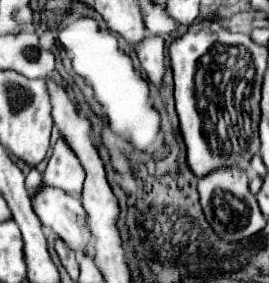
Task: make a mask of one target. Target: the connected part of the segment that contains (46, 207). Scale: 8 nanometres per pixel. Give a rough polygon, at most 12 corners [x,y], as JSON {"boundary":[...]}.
{"boundary":[[41,188],[33,210],[77,254],[91,252],[79,200]]}

